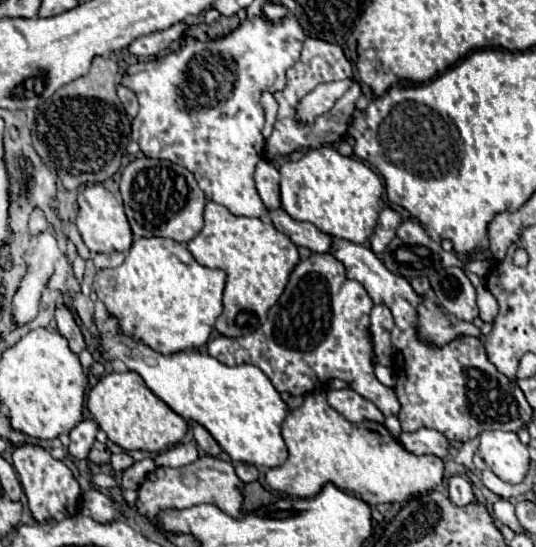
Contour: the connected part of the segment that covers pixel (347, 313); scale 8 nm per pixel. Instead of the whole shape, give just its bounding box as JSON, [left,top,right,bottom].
[209,253,399,417]

